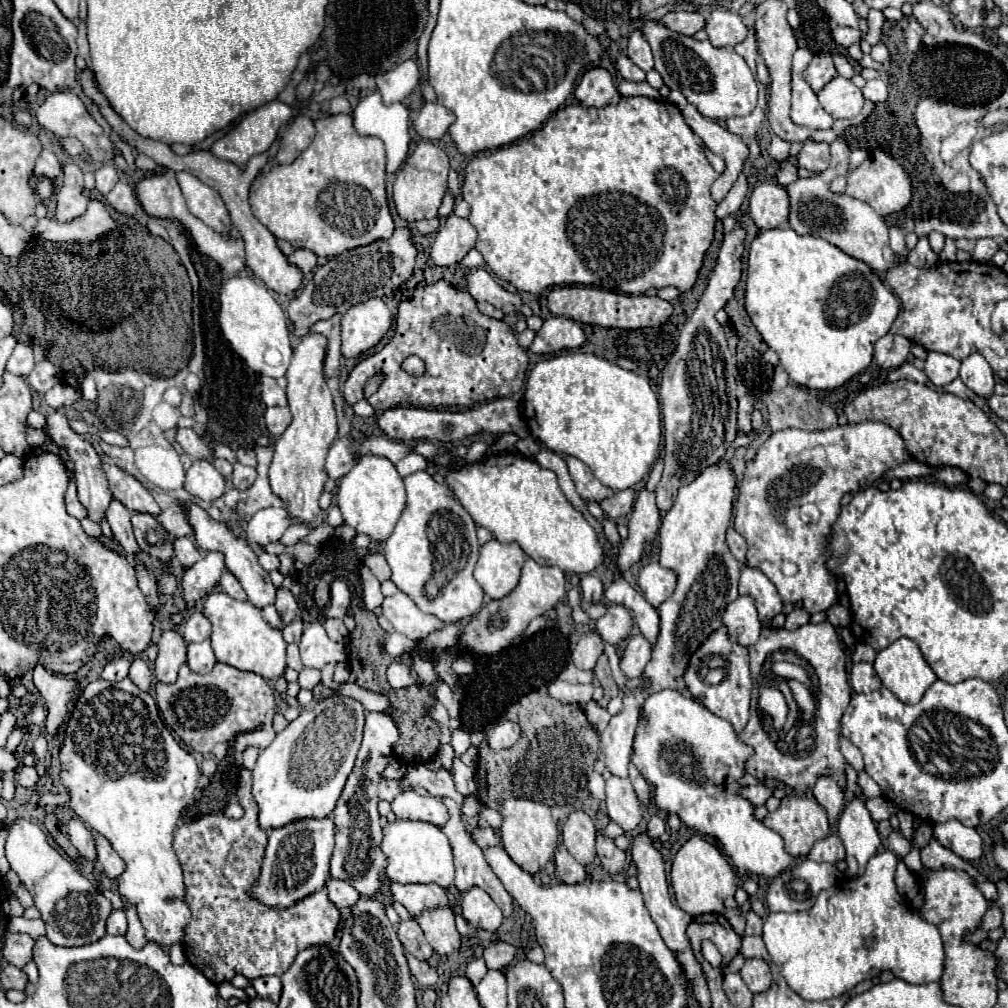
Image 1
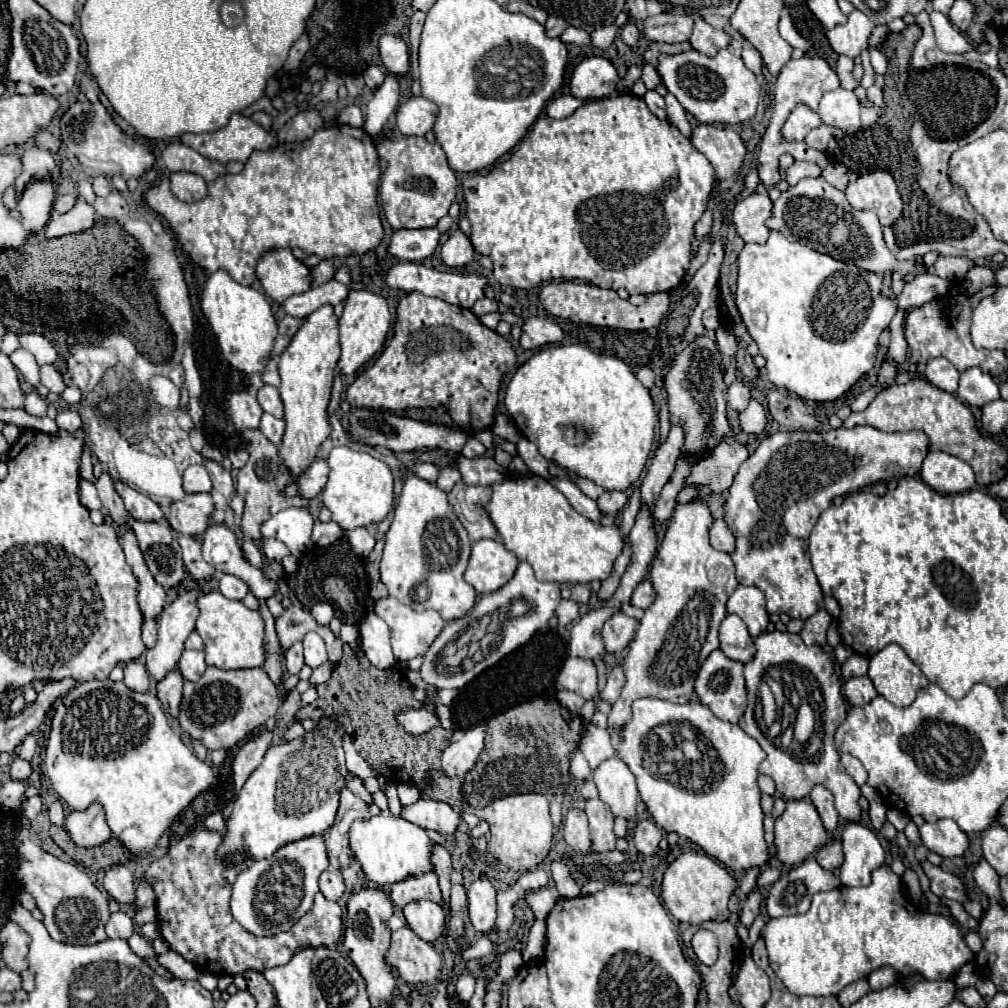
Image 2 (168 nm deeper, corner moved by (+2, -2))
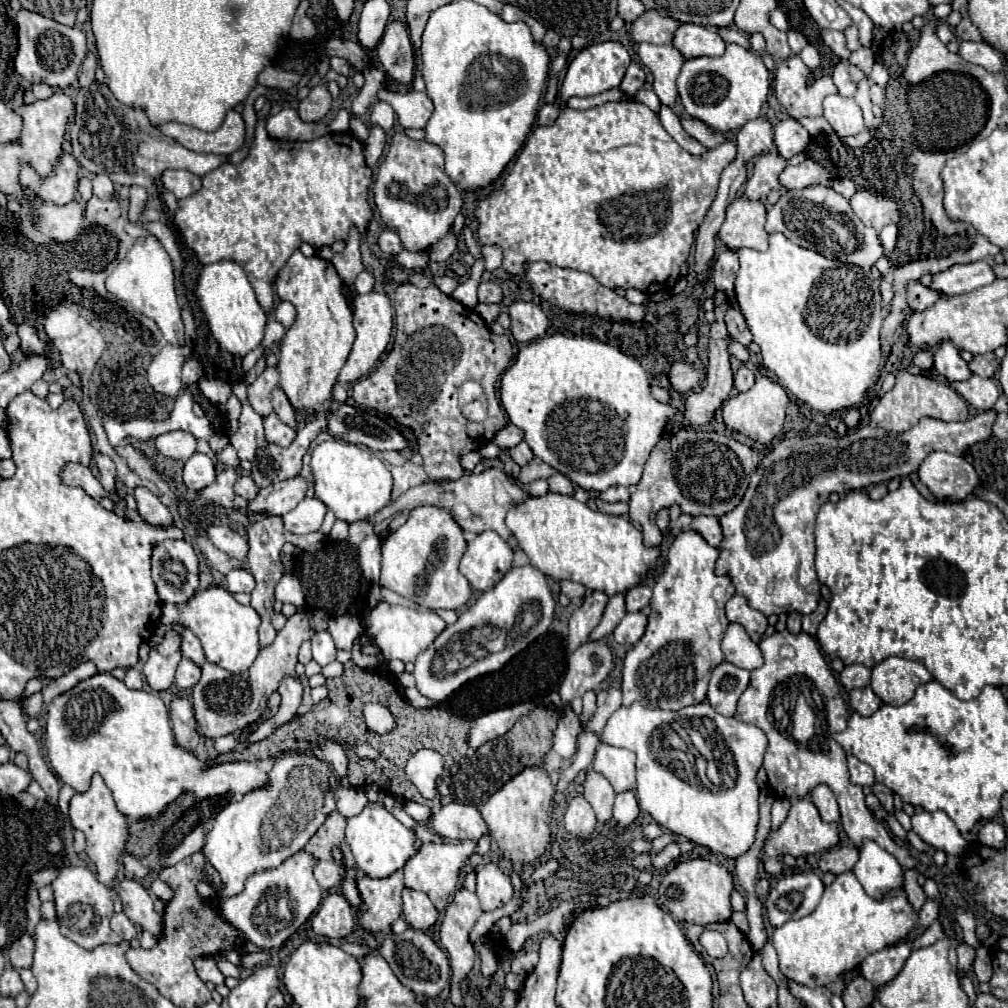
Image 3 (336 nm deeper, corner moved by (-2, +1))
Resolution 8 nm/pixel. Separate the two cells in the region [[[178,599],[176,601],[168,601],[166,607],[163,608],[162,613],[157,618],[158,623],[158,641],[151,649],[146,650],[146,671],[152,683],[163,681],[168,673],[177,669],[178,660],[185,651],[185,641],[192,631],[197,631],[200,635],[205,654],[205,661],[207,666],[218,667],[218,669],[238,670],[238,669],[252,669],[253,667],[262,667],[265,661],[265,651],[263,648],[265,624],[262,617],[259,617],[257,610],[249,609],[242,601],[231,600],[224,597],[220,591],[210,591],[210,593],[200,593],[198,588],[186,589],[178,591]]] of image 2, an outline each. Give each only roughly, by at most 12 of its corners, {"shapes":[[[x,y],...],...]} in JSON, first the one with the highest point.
{"shapes":[[[198,588],[178,591],[146,650],[152,683],[177,669],[199,615]],[[220,591],[200,593],[207,666],[262,667],[265,624]]]}

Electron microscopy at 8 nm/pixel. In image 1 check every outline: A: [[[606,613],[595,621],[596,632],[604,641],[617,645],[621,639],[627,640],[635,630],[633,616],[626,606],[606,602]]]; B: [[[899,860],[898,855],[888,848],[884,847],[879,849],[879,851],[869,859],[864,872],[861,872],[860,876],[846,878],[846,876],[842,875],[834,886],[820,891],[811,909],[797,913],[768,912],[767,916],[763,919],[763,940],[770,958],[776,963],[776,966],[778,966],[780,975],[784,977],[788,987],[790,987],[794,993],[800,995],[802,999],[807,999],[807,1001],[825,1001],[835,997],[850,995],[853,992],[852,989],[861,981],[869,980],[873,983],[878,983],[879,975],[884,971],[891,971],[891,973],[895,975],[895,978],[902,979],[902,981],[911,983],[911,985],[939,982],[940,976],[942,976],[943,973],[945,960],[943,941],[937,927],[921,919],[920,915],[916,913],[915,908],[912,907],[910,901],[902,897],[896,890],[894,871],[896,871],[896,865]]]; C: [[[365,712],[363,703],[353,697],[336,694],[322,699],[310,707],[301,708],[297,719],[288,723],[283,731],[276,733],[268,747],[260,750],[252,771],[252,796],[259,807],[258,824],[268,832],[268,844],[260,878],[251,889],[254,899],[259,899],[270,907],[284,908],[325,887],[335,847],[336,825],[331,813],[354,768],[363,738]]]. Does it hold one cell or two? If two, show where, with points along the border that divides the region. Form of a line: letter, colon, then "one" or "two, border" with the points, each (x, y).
A: one
B: one
C: two, border (330, 815), (322, 818), (304, 817), (293, 819), (281, 826), (273, 827), (268, 832)

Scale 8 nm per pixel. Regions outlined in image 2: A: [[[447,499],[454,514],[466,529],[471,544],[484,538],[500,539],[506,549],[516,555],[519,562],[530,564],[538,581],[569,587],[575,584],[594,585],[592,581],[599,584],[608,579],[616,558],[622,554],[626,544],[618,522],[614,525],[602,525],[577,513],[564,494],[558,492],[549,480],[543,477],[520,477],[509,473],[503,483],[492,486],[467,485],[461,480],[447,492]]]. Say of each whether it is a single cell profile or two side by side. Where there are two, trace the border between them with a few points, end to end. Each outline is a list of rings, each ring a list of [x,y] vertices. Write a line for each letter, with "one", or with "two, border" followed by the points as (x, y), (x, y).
A: two, border (491, 486), (491, 494), (485, 505), (485, 510), (499, 538)

